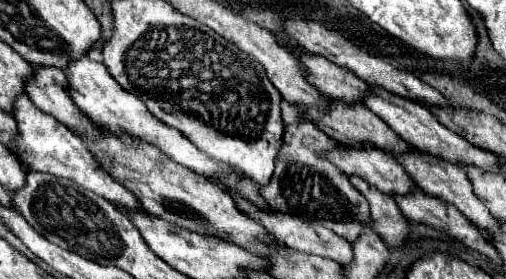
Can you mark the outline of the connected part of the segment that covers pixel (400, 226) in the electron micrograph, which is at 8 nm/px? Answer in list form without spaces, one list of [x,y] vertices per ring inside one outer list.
[[[350,176],[350,180],[370,202],[372,220],[374,220],[372,226],[380,234],[380,238],[386,240],[388,246],[402,246],[410,238],[410,230],[408,230],[408,220],[404,218],[402,210],[398,210],[396,206],[396,200],[380,192],[376,186],[370,186],[362,178]]]

